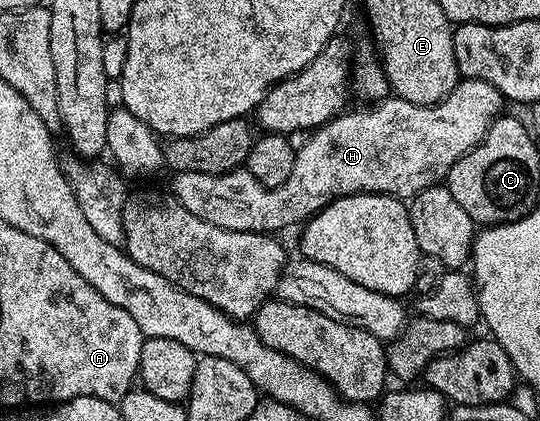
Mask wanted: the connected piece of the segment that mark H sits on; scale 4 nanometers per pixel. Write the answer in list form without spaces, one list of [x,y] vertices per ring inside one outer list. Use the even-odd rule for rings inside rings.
[[[461,78],[455,89],[434,106],[416,106],[402,98],[386,96],[376,104],[361,108],[365,110],[342,112],[312,131],[306,137],[309,139],[296,147],[295,168],[291,168],[291,176],[275,188],[259,184],[249,170],[242,168],[226,174],[174,173],[171,193],[183,208],[187,208],[187,212],[199,216],[199,220],[207,220],[207,224],[215,224],[215,228],[252,234],[277,232],[273,230],[285,230],[288,226],[300,227],[328,202],[348,194],[391,194],[394,198],[409,200],[414,194],[438,185],[448,175],[455,160],[481,143],[493,121],[502,117],[501,105],[503,99],[499,88],[478,78]]]

